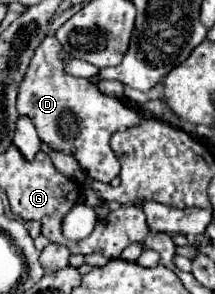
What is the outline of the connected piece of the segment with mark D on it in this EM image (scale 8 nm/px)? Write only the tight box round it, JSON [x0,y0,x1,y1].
[18,37,142,183]

